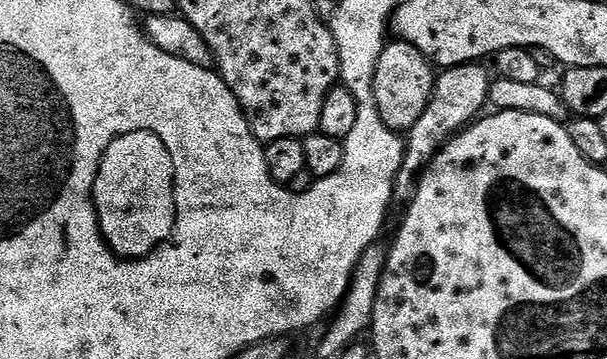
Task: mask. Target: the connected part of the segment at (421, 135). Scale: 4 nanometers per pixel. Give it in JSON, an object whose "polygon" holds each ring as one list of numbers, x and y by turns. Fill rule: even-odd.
{"polygon":[[482,63,457,65,451,69,443,69,437,74,434,82,434,93,428,99,428,107,424,107,424,115,416,119,414,126,405,134,406,150,398,177,394,181,394,191,399,198,409,198,413,194,425,168,433,161,447,141,455,133,466,128,487,108,490,99,492,76]]}

